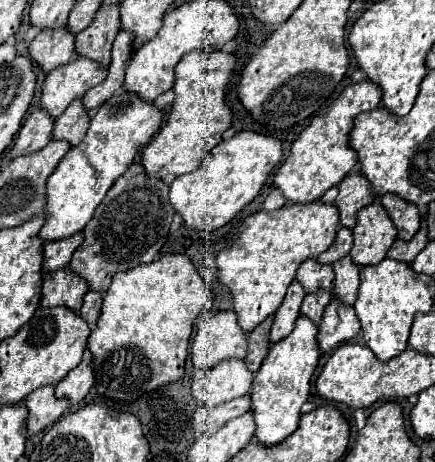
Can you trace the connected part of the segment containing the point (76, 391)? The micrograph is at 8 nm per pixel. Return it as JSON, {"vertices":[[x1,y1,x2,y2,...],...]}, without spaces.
{"vertices":[[84,353,80,365,74,367,74,369,64,377,64,381,60,381,60,383,56,385,56,397,68,399,70,405,76,405,76,403,80,403,80,401,88,395,92,383,94,383,94,373,92,373,90,355]]}

